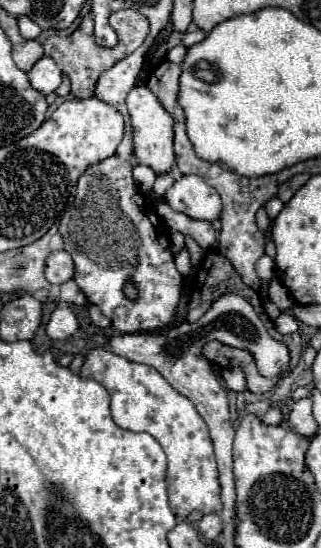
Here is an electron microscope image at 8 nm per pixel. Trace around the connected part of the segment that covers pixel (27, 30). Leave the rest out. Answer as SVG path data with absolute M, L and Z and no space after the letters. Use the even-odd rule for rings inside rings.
M17 16L17 24L19 24L19 32L23 38L37 38L41 34L41 28L29 18L29 16Z

